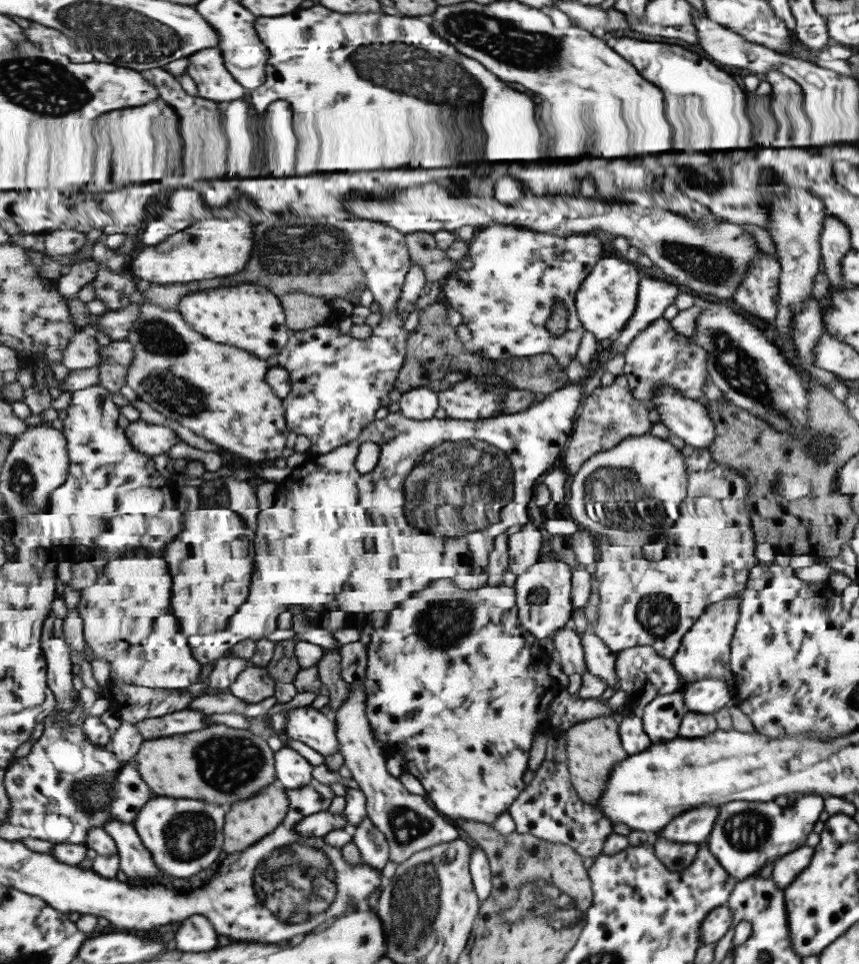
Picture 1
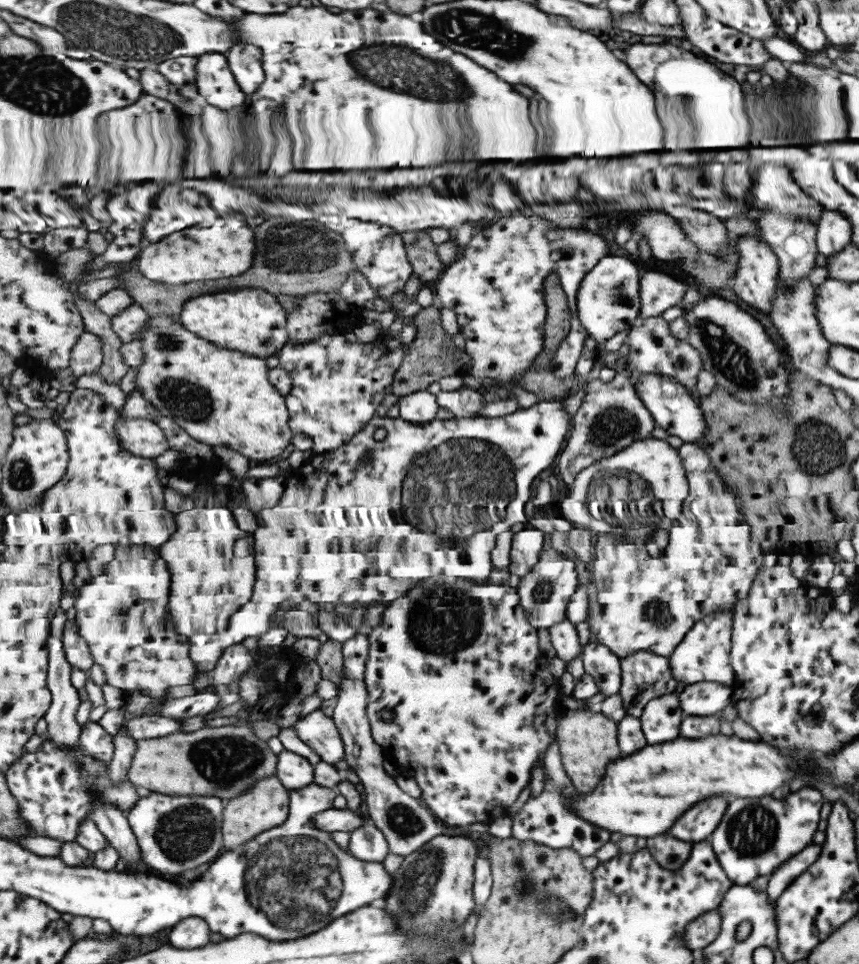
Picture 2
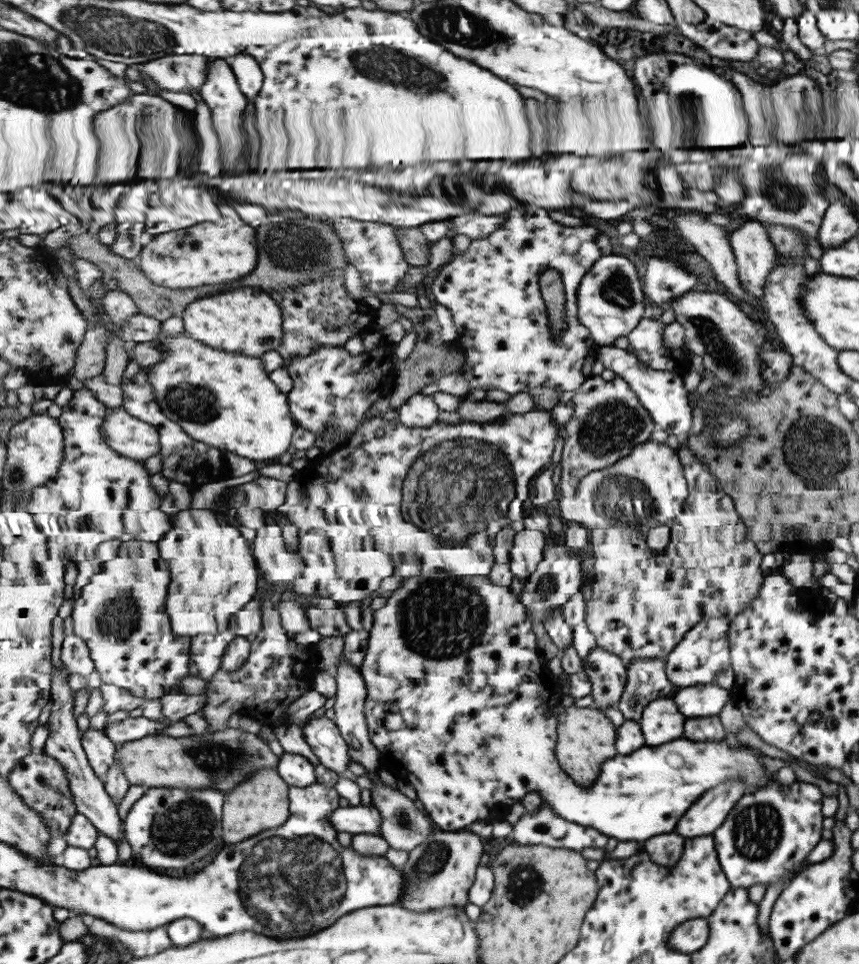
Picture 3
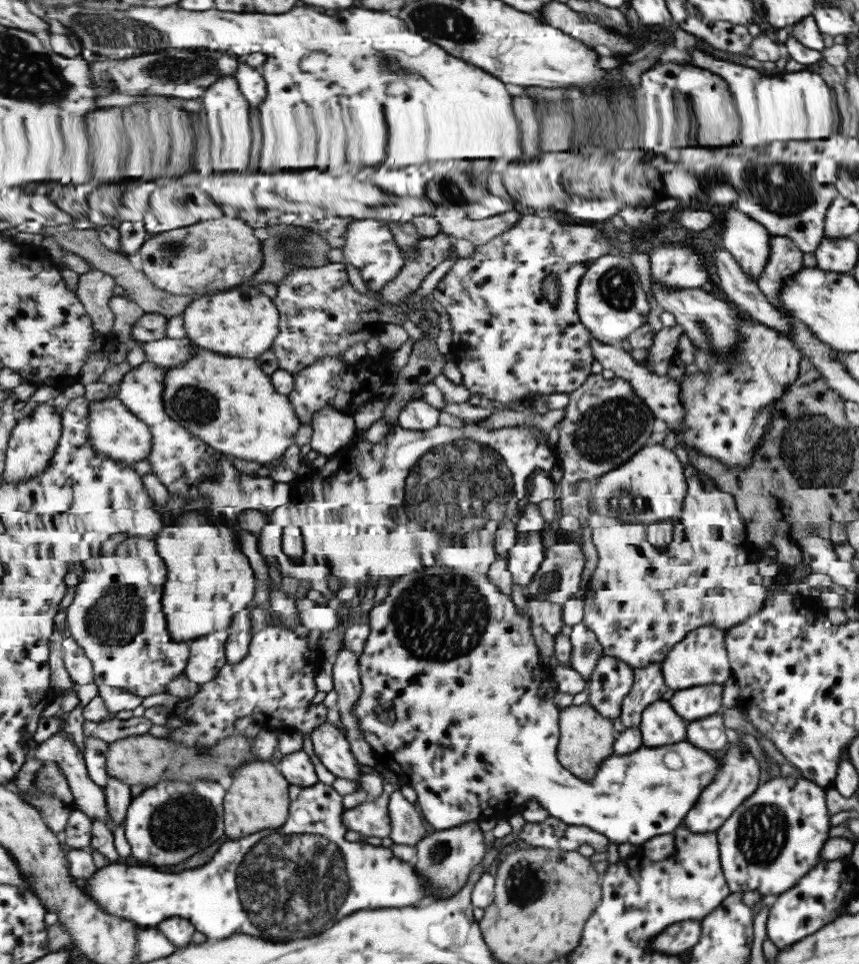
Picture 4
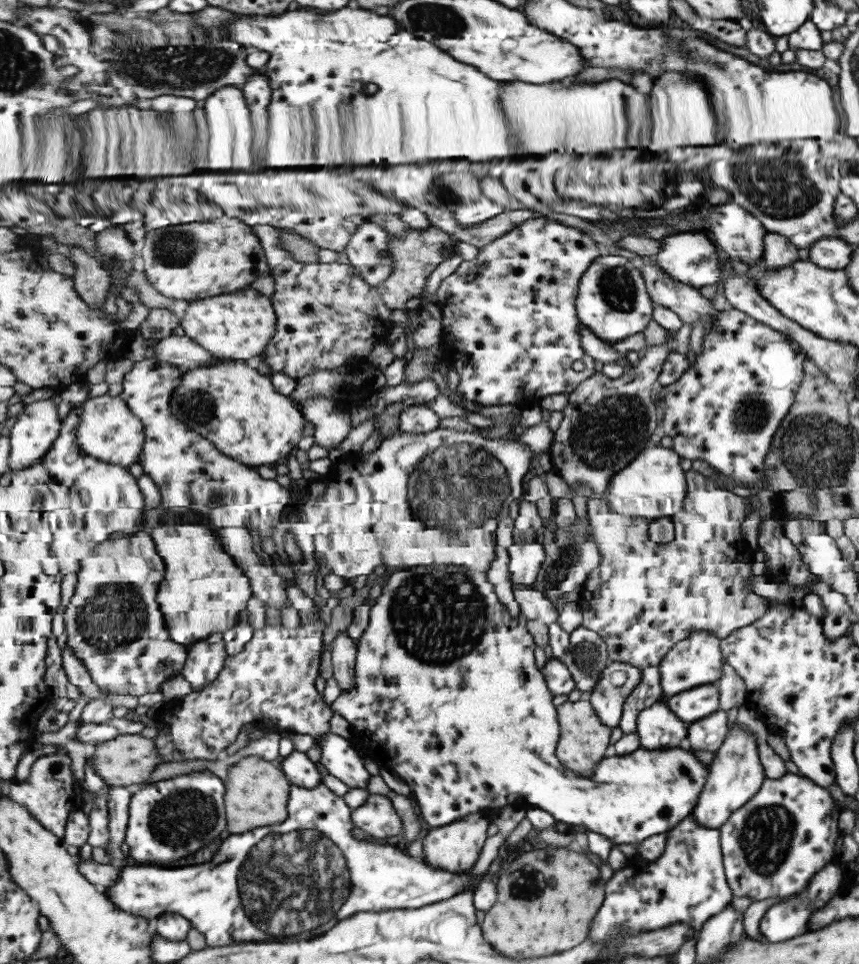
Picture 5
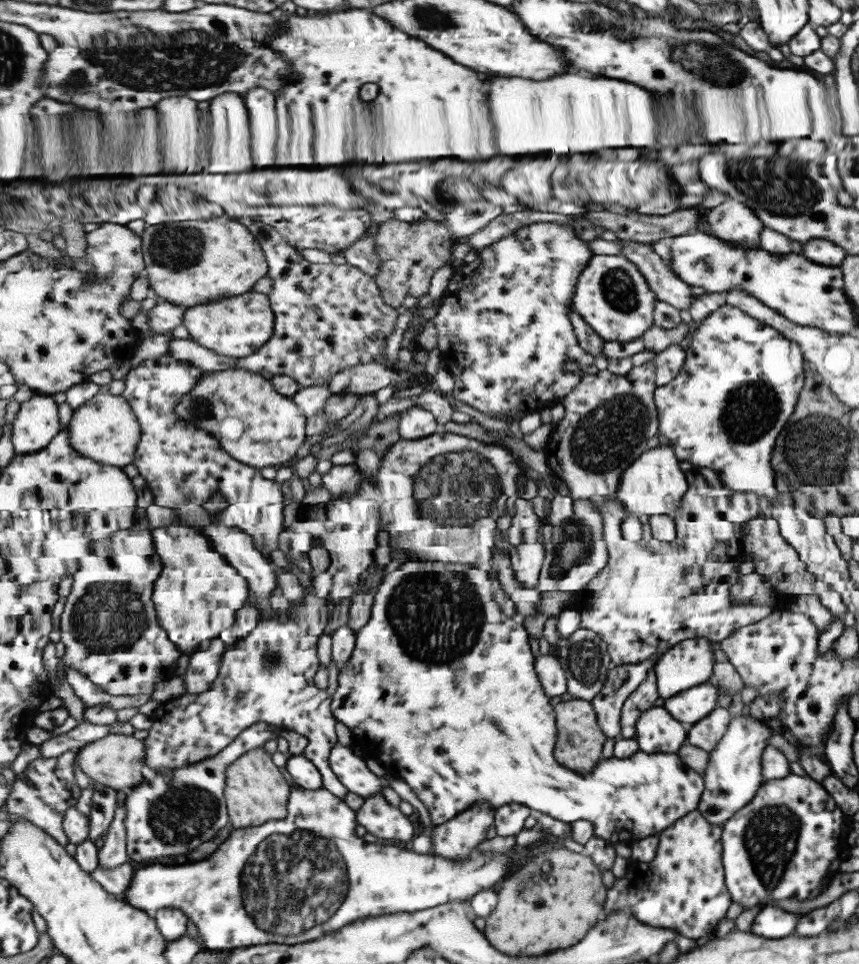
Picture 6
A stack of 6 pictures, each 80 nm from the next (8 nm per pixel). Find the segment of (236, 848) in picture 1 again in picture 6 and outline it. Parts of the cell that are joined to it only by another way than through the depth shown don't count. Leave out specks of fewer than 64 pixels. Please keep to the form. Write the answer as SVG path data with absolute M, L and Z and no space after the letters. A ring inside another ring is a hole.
M265 747L248 750L227 769L225 796L231 824L237 829L261 826L288 816L292 782L283 768L275 766L273 756Z

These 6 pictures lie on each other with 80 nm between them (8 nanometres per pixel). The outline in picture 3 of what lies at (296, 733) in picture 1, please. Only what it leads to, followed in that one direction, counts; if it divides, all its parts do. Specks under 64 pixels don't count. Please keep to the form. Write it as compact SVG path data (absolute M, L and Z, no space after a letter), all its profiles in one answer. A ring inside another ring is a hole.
M319 717L311 719L303 728L304 737L311 745L313 752L327 768L341 774L347 772L352 756L349 745L334 720Z

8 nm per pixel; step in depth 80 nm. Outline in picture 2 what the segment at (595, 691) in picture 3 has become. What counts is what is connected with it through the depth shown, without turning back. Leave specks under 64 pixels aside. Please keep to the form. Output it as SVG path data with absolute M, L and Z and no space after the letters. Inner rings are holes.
M591 638L591 643L584 648L582 656L586 674L595 678L599 685L599 693L605 697L620 694L622 688L621 658L613 653L605 644Z

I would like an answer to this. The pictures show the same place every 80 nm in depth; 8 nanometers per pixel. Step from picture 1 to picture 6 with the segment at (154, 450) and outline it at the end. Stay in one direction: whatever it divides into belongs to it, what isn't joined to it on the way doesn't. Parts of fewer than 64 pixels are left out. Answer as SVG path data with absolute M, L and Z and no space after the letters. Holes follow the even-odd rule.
M99 393L85 406L74 410L67 425L71 446L79 455L112 468L122 468L136 461L142 426L129 401L122 394Z

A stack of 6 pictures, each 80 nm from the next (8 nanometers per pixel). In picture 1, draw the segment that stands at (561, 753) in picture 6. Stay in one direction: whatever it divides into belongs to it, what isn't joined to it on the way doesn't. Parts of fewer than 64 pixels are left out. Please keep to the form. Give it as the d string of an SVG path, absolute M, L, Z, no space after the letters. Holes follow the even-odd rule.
M611 717L593 718L577 722L564 733L567 741L568 767L575 789L590 805L598 806L603 793L609 789L609 780L617 764L628 756L620 733L620 720Z

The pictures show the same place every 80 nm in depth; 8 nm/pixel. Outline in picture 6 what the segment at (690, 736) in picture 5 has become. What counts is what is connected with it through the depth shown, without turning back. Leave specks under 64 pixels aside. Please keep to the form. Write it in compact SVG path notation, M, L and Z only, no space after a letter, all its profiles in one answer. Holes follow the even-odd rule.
M717 706L704 720L698 721L693 728L687 728L687 742L708 753L713 750L729 722L729 712Z

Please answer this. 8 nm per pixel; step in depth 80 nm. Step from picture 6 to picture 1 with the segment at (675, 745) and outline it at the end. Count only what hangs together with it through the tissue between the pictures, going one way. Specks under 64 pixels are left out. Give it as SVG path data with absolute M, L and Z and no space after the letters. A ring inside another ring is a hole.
M680 691L657 695L645 705L643 716L645 734L652 743L661 743L677 737L681 718L688 711Z

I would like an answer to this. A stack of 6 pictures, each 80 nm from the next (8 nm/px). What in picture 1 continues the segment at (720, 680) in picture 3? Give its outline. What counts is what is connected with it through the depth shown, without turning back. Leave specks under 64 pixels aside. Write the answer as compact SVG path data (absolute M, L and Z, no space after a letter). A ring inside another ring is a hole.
M732 594L725 600L709 605L695 624L684 634L683 640L680 642L680 648L670 659L672 668L679 677L682 677L683 681L692 684L706 679L729 680L731 677L728 666L730 642L738 619L740 598L741 595Z

